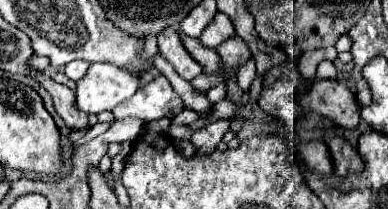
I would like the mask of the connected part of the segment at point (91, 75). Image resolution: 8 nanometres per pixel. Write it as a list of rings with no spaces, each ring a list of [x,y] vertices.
[[[91,64],[87,74],[77,82],[77,106],[87,114],[99,114],[103,110],[113,110],[119,102],[131,98],[141,86],[141,76],[131,74],[125,68],[113,64]]]

